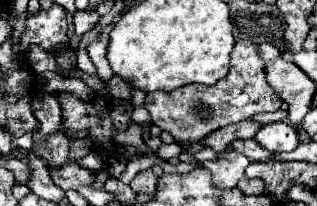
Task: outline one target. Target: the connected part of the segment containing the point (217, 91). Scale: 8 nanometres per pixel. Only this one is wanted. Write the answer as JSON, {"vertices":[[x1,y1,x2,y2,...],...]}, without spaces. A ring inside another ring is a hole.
{"vertices":[[238,41,230,57,230,71,216,85,186,85,182,89,174,89,174,93,146,95,144,107,148,109,152,123,162,131,168,131,178,145,200,143,220,127,280,109,282,101,266,81,266,63,258,53,258,45,252,41]]}

